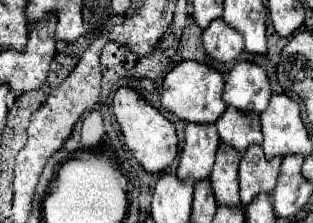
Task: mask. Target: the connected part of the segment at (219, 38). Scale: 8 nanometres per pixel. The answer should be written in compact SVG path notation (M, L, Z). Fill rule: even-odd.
M216 19L204 31L204 49L216 61L232 61L244 49L244 37L224 23L224 19Z

